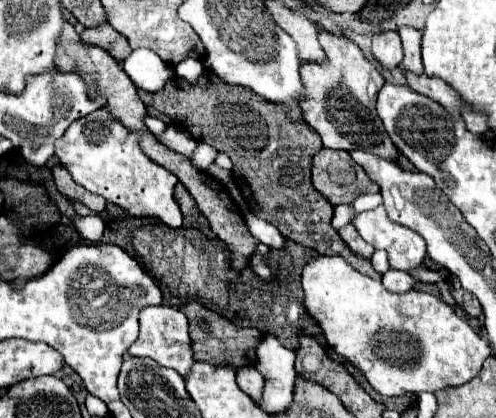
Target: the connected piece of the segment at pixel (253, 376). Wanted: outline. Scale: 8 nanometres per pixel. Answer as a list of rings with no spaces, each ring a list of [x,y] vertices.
[[[240,368],[238,370],[238,386],[254,400],[258,402],[262,398],[262,386],[264,378],[256,368]]]

